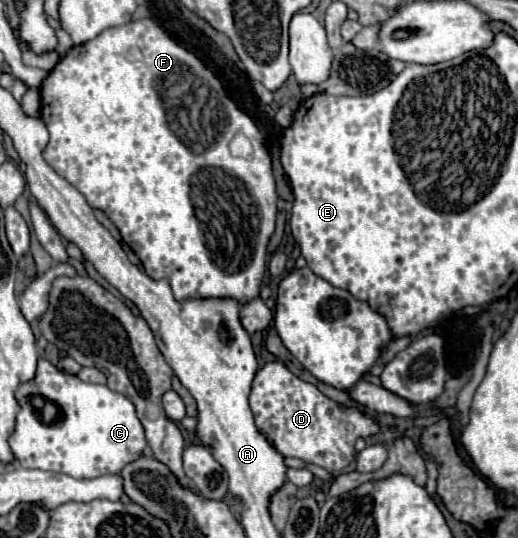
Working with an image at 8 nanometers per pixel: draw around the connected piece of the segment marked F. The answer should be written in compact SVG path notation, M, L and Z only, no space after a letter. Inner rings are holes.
M144 18L138 22L128 22L118 28L108 28L106 32L98 34L94 40L88 40L86 44L72 46L72 50L60 58L60 62L48 72L44 82L40 84L40 116L50 132L50 140L42 152L44 160L62 176L66 178L78 192L84 194L86 202L92 208L102 210L108 214L108 218L116 224L116 228L122 234L122 240L134 250L134 254L140 258L144 272L152 280L168 278L172 286L172 294L178 302L190 300L190 298L234 298L238 304L250 302L252 298L258 298L262 276L266 270L266 248L268 240L274 232L276 222L276 182L272 176L272 160L270 152L264 146L264 134L254 124L250 116L246 116L224 92L220 80L182 44L176 44L164 28L152 20ZM236 132L244 132L254 146L252 154L252 170L240 168L240 158L234 158L228 150L228 142L234 138Z

